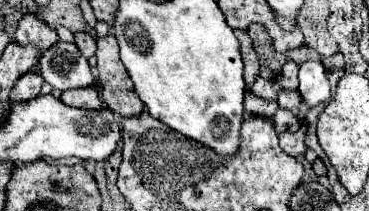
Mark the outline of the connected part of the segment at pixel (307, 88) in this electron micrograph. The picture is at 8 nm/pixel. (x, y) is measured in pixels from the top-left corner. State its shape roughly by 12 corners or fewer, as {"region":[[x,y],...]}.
{"region":[[321,62],[299,68],[299,92],[307,106],[329,100]]}

